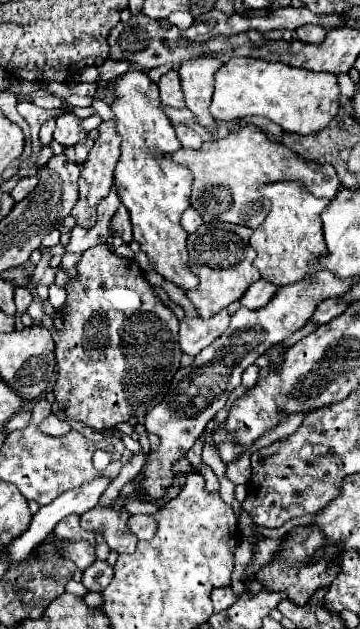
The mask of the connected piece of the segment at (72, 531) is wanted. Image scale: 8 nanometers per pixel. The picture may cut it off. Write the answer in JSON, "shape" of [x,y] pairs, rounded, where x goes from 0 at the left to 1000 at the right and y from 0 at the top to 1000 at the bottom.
{"shape":[[[183,820],[161,830],[150,839],[150,849],[172,862],[211,862],[211,859],[244,859],[256,868],[267,866],[267,852],[256,846],[233,846],[222,839],[222,820]]]}

